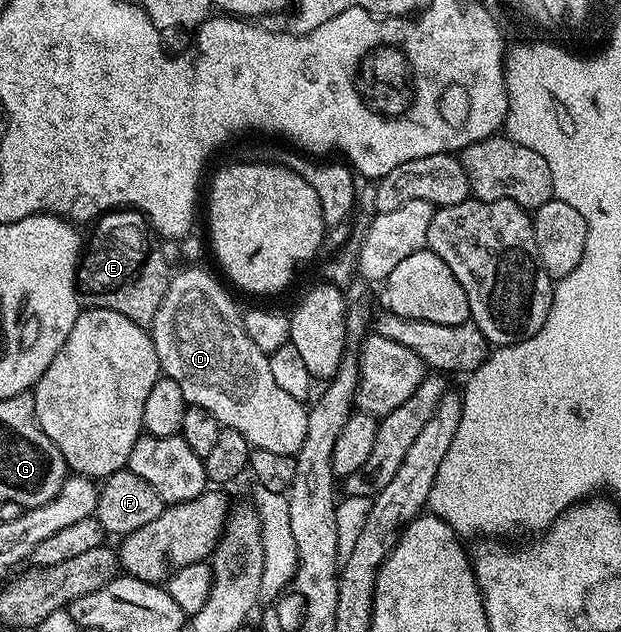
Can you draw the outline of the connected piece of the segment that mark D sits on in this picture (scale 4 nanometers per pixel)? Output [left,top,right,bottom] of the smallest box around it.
[150,265,308,457]

